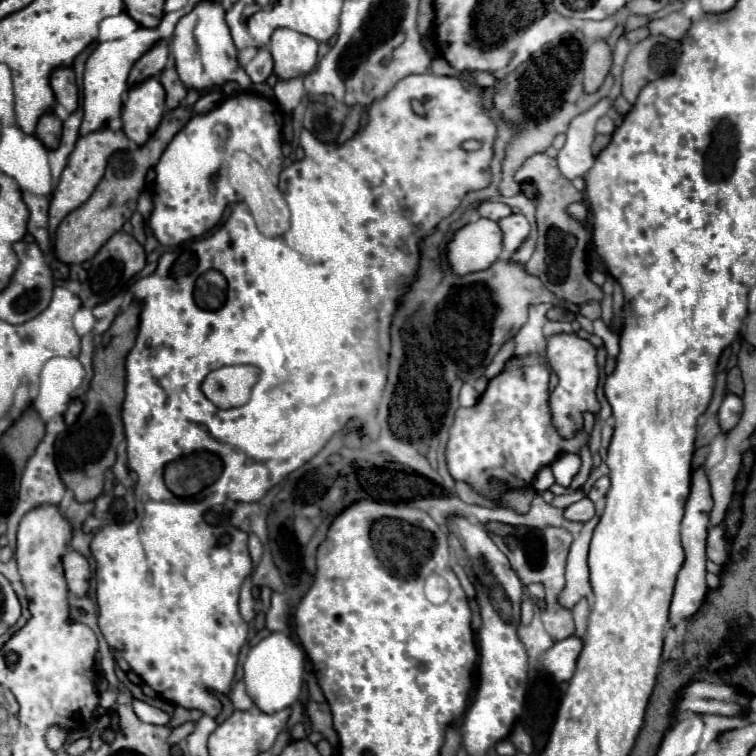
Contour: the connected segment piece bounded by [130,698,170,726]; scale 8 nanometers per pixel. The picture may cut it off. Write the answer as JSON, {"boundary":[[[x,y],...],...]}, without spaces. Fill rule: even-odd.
{"boundary":[[[132,698],[130,706],[132,706],[134,714],[136,714],[142,722],[148,722],[148,724],[160,724],[160,726],[164,726],[164,724],[168,724],[168,720],[170,720],[170,716],[168,716],[164,710],[156,708],[156,706],[150,706],[148,702],[142,702],[142,700]]]}

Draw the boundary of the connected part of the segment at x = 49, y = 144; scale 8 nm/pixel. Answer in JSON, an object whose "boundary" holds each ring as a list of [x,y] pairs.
{"boundary":[[[44,114],[38,122],[36,128],[36,138],[48,148],[48,150],[56,150],[56,146],[60,144],[60,134],[62,134],[62,122],[56,114]]]}

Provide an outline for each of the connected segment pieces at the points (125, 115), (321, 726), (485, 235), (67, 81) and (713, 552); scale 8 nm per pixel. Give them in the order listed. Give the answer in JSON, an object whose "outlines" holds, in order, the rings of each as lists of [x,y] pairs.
{"outlines":[[[[148,78],[130,88],[128,100],[122,108],[122,130],[138,146],[142,146],[158,128],[166,110],[164,100],[166,92],[158,78]]],[[[308,702],[306,704],[306,712],[312,720],[312,728],[322,732],[324,738],[332,744],[332,746],[338,746],[340,740],[338,740],[338,732],[334,730],[332,726],[332,712],[330,712],[330,706],[328,704],[316,704],[316,702]]],[[[488,218],[466,224],[448,244],[448,258],[456,274],[486,270],[498,260],[500,252],[502,230],[494,220]]],[[[58,68],[52,74],[52,90],[58,104],[62,104],[68,112],[74,112],[78,108],[78,86],[72,68]]],[[[710,526],[708,528],[706,554],[712,562],[716,562],[720,566],[728,562],[728,546],[726,546],[726,540],[724,540],[724,528],[722,526]]]]}

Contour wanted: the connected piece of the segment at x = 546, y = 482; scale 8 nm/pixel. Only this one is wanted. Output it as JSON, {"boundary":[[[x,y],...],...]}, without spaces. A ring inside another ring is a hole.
{"boundary":[[[544,466],[544,468],[540,468],[540,470],[538,470],[538,474],[536,474],[536,478],[534,478],[532,486],[534,486],[538,492],[544,492],[544,490],[548,490],[554,482],[556,482],[556,480],[554,480],[552,468],[550,468],[550,466]]]}

